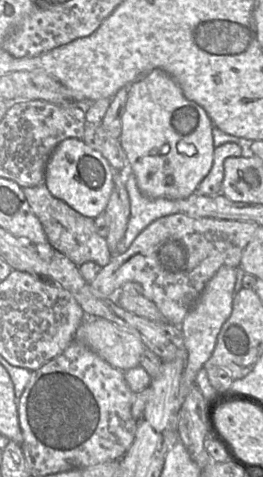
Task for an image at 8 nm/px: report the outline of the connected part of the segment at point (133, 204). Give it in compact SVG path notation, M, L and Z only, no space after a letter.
M128 160L124 169L120 171L120 174L126 184L130 200L130 216L125 235L118 244L115 254L124 253L136 237L155 220L180 213L175 200L168 198L150 198L140 192Z

